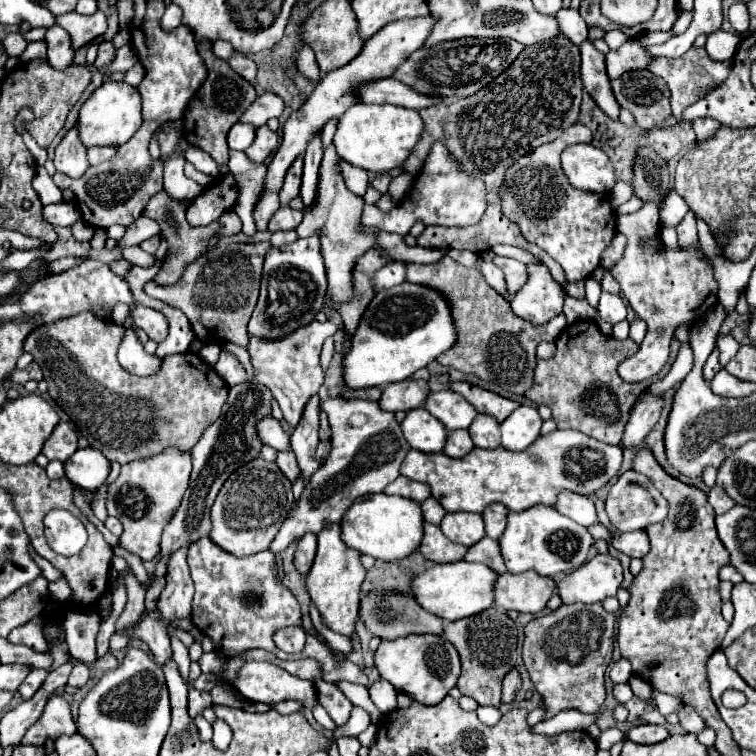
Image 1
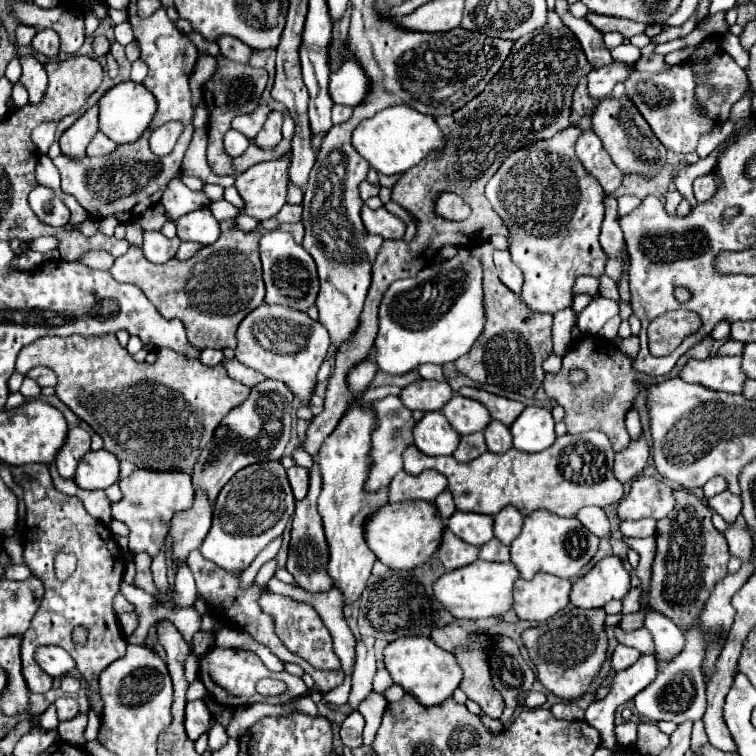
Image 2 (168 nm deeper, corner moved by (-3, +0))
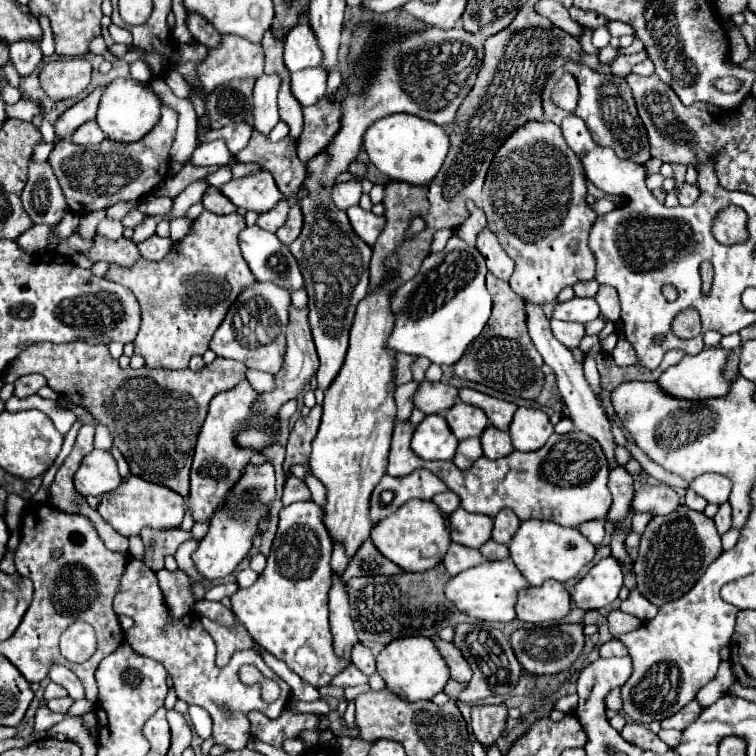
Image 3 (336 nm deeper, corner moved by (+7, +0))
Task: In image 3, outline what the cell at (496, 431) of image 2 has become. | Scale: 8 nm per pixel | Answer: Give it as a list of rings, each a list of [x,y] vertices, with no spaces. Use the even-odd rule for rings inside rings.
[[[488,426],[480,440],[482,440],[484,456],[490,458],[490,460],[498,460],[498,458],[504,458],[504,456],[514,452],[514,446],[510,442],[510,434],[508,432],[500,432],[494,426]]]

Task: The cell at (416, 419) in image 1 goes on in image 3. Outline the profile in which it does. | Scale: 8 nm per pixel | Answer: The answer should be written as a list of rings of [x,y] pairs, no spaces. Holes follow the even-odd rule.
[[[426,416],[412,436],[412,450],[424,460],[452,460],[458,440],[444,416]]]

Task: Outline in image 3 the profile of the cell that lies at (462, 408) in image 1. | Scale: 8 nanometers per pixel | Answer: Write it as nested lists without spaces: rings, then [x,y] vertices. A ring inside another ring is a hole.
[[[456,402],[456,406],[446,412],[446,422],[458,440],[480,438],[488,426],[486,414],[480,408],[464,402]]]

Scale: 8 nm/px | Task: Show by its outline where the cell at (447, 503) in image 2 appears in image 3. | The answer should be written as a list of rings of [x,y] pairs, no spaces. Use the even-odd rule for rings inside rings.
[[[446,490],[446,492],[442,492],[442,494],[436,494],[436,496],[432,498],[432,502],[438,504],[438,508],[440,508],[444,514],[452,514],[452,512],[460,506],[460,498],[458,498],[454,492],[450,492],[450,490]]]

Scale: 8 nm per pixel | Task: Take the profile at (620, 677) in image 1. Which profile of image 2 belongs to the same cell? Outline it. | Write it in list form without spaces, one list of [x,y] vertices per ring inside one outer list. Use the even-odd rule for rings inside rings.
[[[618,644],[618,648],[614,650],[612,654],[612,670],[618,672],[618,670],[626,670],[630,666],[634,666],[634,662],[640,658],[640,652],[630,648],[630,646],[622,646]]]

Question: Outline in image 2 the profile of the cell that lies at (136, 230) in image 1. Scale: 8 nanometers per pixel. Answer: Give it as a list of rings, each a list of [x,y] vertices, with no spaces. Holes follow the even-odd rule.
[[[178,176],[178,178],[170,180],[168,188],[164,190],[162,204],[166,208],[166,218],[176,222],[180,216],[206,206],[206,196],[202,190],[192,192],[188,186],[184,186],[184,182]]]

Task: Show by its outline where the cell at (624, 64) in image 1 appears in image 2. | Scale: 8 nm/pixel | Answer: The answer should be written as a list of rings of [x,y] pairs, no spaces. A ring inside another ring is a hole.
[[[614,60],[608,66],[592,70],[588,74],[588,90],[594,98],[606,98],[618,82],[624,82],[634,72],[634,64]]]

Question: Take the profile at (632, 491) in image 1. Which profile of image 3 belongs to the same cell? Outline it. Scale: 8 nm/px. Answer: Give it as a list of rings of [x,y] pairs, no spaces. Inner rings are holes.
[[[666,484],[642,486],[632,500],[634,512],[652,512],[654,516],[666,516],[680,506],[680,496],[674,488]]]

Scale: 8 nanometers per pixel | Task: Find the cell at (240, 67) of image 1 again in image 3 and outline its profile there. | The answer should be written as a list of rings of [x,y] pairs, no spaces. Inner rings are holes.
[[[186,12],[186,26],[188,26],[192,38],[196,42],[204,44],[206,48],[214,50],[216,46],[220,46],[220,38],[222,36],[218,34],[218,30],[208,20],[202,18],[202,14],[198,14],[198,12]]]

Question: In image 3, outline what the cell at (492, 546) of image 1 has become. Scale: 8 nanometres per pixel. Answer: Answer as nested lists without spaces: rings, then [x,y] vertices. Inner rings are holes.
[[[488,540],[488,542],[480,548],[480,552],[484,554],[484,558],[486,558],[486,560],[504,560],[504,558],[508,558],[508,556],[510,556],[508,548],[506,548],[504,544],[494,542],[494,540]]]

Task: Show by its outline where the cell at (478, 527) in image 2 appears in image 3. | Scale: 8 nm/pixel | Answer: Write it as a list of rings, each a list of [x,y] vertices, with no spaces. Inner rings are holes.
[[[458,508],[450,514],[450,528],[452,528],[452,540],[456,544],[478,548],[484,542],[490,540],[494,520],[486,514],[472,514],[464,508]]]

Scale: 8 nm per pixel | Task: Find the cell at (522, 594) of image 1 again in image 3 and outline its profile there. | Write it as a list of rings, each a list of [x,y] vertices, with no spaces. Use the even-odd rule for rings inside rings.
[[[544,582],[540,588],[528,588],[516,602],[516,614],[522,622],[562,620],[570,612],[570,594],[562,582]]]

